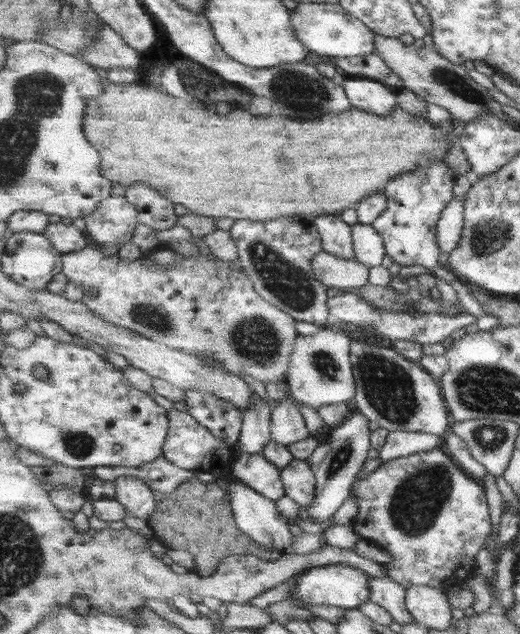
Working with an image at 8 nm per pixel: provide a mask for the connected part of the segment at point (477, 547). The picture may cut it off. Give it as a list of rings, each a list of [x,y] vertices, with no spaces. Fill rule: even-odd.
[[[439,448],[423,453],[414,453],[408,457],[393,459],[387,463],[382,463],[374,472],[365,479],[357,479],[352,487],[352,493],[356,496],[356,505],[358,506],[357,516],[353,519],[351,526],[363,538],[367,538],[379,546],[385,548],[392,554],[391,563],[387,564],[386,576],[393,581],[400,583],[403,587],[413,587],[414,585],[428,585],[429,587],[439,587],[446,589],[449,585],[461,584],[473,575],[475,569],[475,559],[479,555],[479,551],[486,545],[486,541],[491,533],[491,513],[489,513],[489,505],[485,498],[485,488],[480,481],[473,479],[469,474],[463,471],[450,457],[445,455]]]

